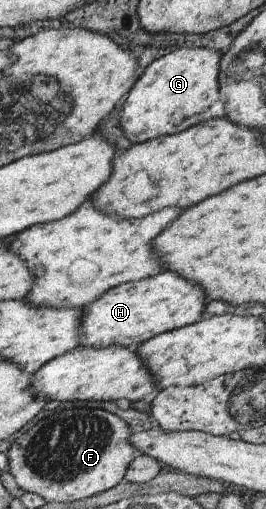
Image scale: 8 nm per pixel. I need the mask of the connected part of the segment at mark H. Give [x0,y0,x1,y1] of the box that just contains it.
[78,270,205,349]

